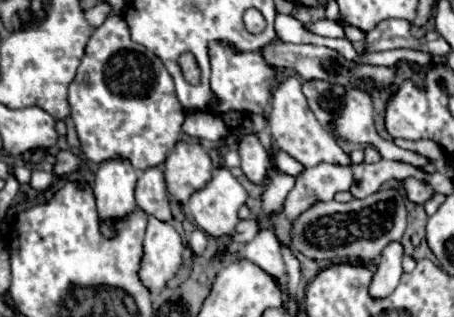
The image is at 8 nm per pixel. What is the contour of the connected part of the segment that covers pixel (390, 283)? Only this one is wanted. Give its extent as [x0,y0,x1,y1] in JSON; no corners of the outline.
[369,243,403,299]

